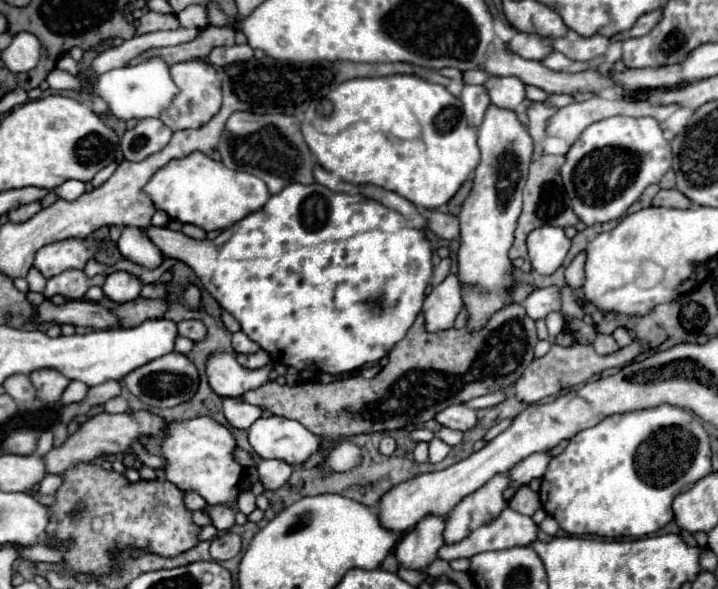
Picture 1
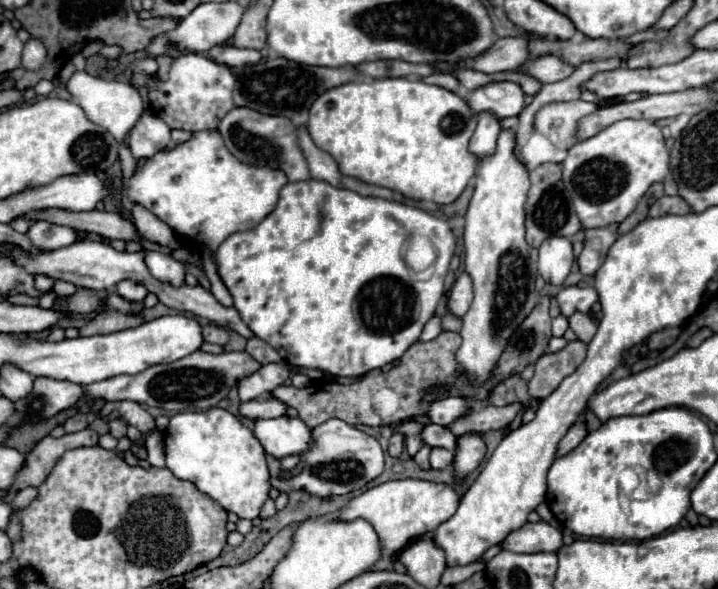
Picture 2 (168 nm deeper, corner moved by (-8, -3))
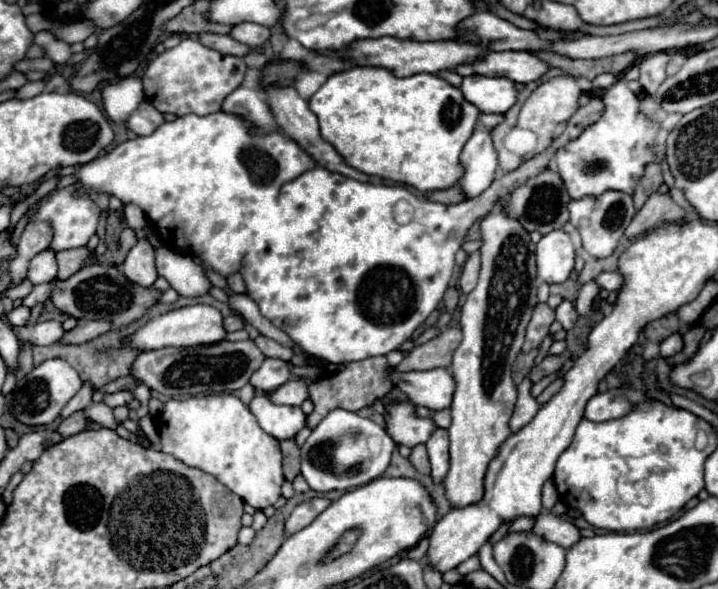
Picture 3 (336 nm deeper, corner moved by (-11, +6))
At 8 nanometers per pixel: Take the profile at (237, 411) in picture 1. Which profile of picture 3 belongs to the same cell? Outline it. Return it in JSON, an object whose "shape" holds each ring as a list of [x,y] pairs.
{"shape":[[[289,379],[283,383],[275,393],[269,393],[269,399],[279,405],[301,405],[309,397],[307,381],[303,379]]]}

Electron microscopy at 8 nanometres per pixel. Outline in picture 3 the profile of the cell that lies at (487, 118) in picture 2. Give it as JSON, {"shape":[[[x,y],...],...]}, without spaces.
{"shape":[[[475,131],[465,143],[461,153],[461,165],[465,169],[459,179],[465,199],[481,195],[497,175],[497,151],[491,143],[489,131]]]}

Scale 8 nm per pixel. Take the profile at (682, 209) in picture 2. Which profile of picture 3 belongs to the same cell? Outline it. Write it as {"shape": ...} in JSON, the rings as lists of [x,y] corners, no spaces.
{"shape":[[[653,193],[647,199],[647,203],[637,211],[631,225],[625,229],[625,235],[627,239],[633,239],[661,223],[675,223],[675,221],[681,221],[683,217],[685,217],[685,211],[671,199],[669,193],[665,195]]]}

